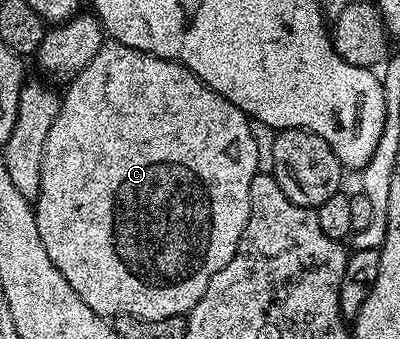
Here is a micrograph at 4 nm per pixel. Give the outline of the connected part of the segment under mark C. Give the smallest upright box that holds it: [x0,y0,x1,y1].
[33,39,261,320]

